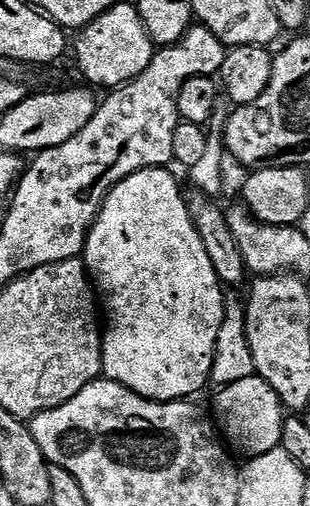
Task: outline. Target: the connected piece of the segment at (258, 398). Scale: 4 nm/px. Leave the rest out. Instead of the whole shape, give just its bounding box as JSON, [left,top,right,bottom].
[213,374,285,460]

